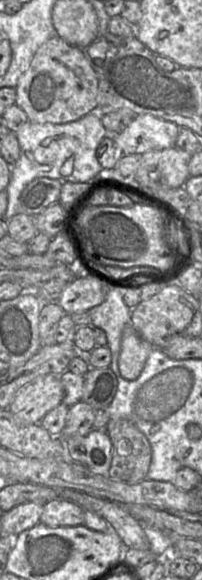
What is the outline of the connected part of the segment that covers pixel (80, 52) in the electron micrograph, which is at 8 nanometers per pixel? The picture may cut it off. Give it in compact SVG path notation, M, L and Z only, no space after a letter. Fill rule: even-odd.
M59 36L47 40L35 53L30 66L20 76L16 90L16 105L28 116L30 122L63 124L79 120L96 112L98 78L83 49L70 45Z

